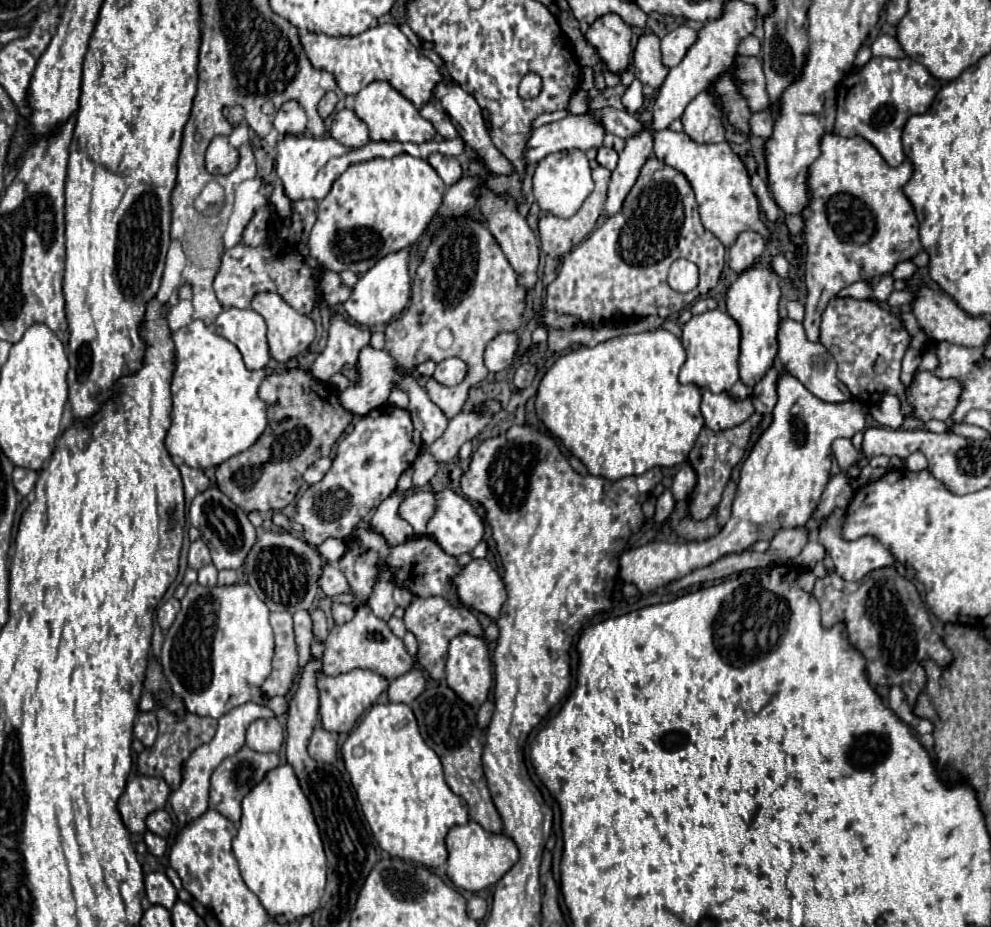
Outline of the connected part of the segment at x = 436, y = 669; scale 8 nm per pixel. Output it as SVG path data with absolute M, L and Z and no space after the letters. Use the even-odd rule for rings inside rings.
M415 596L409 608L405 610L405 628L411 630L419 642L419 652L417 652L417 662L427 670L427 674L433 680L443 680L445 678L445 662L447 662L447 648L449 640L459 636L459 634L471 634L483 638L483 628L479 620L473 616L469 608L455 608L445 602L445 598L419 598Z

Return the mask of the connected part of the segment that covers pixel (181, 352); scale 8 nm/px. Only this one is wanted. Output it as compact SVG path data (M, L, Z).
M193 320L189 326L173 332L175 342L175 374L171 380L173 392L173 410L171 410L171 428L165 436L165 446L171 456L179 456L191 468L213 468L231 456L247 450L255 444L261 432L267 426L267 404L257 396L259 384L267 374L285 372L284 367L266 367L263 370L247 370L241 358L241 352L235 344L221 338L201 320Z

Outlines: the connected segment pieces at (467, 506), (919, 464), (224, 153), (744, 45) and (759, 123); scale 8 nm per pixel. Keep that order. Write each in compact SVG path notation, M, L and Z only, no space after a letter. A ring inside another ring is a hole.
M451 490L437 494L437 514L429 520L427 534L451 556L471 552L483 538L485 524L465 496Z
M913 452L913 454L907 458L905 468L907 468L907 470L913 470L913 472L925 470L925 468L927 468L927 458L925 458L921 452Z
M215 136L205 154L209 174L229 174L237 166L237 150L227 142L227 136Z
M749 35L739 43L738 55L758 57L760 52L761 43L754 35Z
M768 111L753 113L749 121L752 134L767 140L772 134L773 122L774 118Z

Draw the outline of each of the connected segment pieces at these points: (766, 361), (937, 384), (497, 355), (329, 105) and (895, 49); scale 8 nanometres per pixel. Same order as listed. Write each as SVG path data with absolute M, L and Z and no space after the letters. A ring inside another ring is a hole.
M761 260L739 274L727 292L727 312L739 324L741 330L741 354L739 354L739 376L745 386L755 386L765 372L773 366L777 356L777 326L779 326L779 298L781 288L773 278L771 270Z
M929 370L915 376L907 398L913 406L913 418L921 420L947 420L957 406L963 384L955 378L937 378Z
M503 332L497 338L493 338L485 350L485 366L489 368L489 372L501 372L503 368L507 368L513 362L517 348L519 348L517 332Z
M333 90L327 92L327 94L321 98L321 102L319 102L319 114L321 114L321 118L327 118L327 116L333 112L333 108L335 108L337 102L339 102L337 94L335 94Z
M887 34L879 36L871 44L871 50L873 50L873 56L887 56L887 58L903 58L905 56L899 42L893 36L887 36Z

